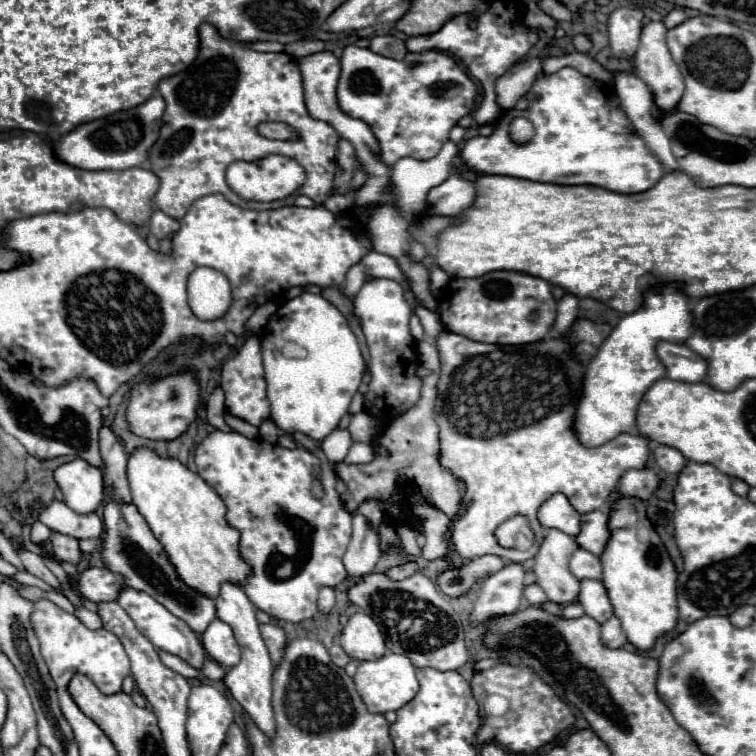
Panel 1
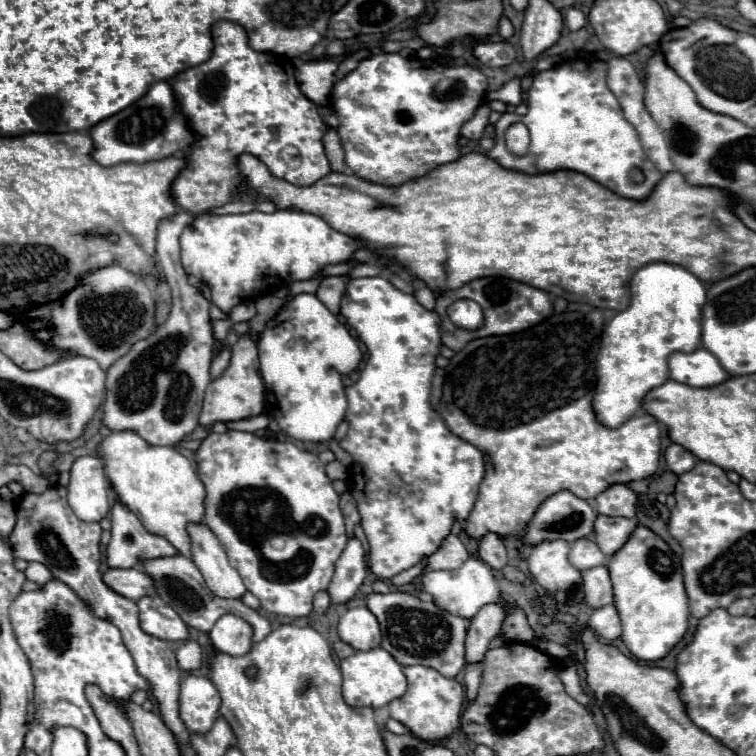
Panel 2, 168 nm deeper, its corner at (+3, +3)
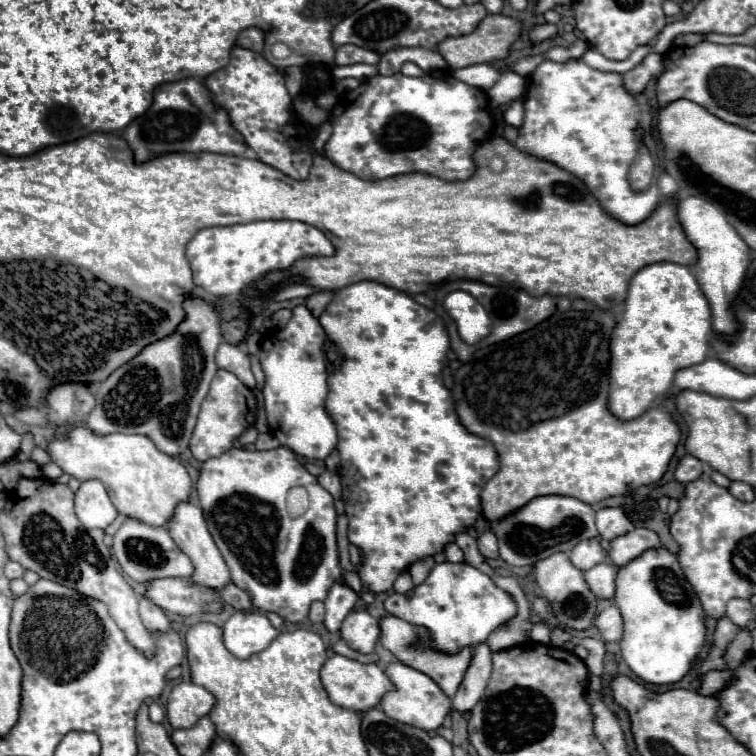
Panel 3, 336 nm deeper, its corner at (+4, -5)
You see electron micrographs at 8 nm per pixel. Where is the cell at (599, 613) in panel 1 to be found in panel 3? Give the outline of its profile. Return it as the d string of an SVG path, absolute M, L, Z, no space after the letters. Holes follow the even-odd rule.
M599 563L585 571L585 581L597 599L613 599L617 569L611 563Z

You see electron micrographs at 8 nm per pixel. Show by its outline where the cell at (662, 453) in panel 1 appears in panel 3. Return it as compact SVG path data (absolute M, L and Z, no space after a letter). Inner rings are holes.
M685 455L681 461L679 461L679 465L677 465L677 469L675 469L675 479L679 481L679 483L691 483L693 479L697 479L701 473L703 473L703 463L697 459L697 457L693 457L693 455Z

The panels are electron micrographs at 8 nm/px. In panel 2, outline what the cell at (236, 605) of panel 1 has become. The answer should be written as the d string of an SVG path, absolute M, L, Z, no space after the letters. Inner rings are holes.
M188 523L188 535L192 561L202 573L208 589L218 597L240 599L246 587L210 527L206 527L206 523Z

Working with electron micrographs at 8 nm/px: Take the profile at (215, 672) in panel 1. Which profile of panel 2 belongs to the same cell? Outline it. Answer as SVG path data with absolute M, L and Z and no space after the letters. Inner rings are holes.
M186 641L176 651L176 661L182 671L194 671L202 663L202 649L196 641Z

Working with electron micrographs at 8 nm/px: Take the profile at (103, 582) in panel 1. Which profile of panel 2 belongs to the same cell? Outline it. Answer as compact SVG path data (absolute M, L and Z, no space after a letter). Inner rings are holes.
M108 569L104 573L106 585L128 599L142 599L142 595L156 595L154 581L140 569Z

